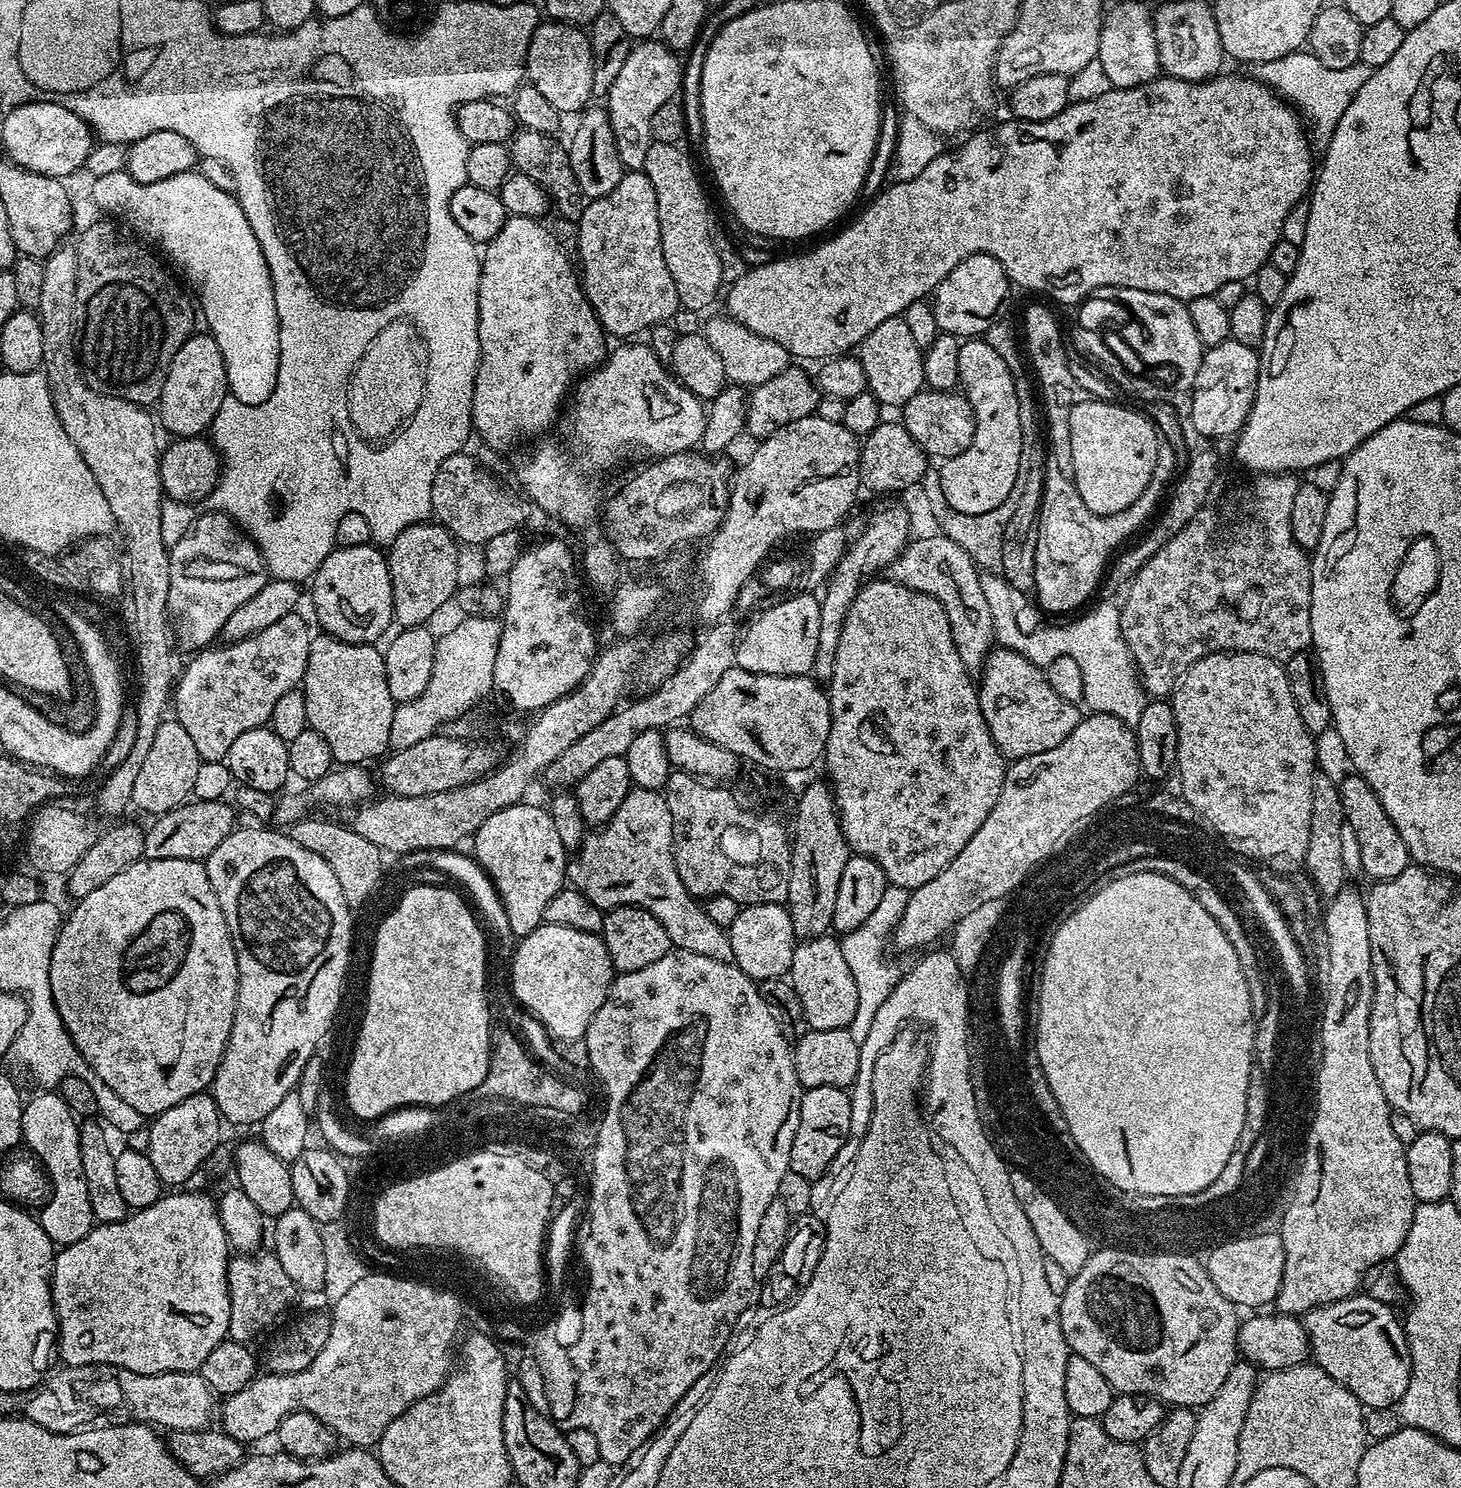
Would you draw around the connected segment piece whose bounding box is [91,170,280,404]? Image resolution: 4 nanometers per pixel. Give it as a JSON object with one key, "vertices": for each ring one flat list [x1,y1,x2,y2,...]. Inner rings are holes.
{"vertices":[[121,170,114,174,97,176,91,183,92,200,104,211,101,213,112,218,124,215,132,223,131,231,137,237,145,236,140,237,145,241,153,240,180,267,179,275,184,275,196,287,195,299,198,301,202,320,208,323,207,331,214,338,214,342,218,342,218,350,222,350,222,362,231,399,238,404,266,402,266,398,274,394,274,386,278,382,280,323,270,270,266,266,266,258,262,254,258,238,254,230,250,230,250,222,239,200,229,189,227,192,226,189,219,188,214,181,207,180,200,170,179,172,162,178,162,182,149,184,138,182,129,176,127,171]]}

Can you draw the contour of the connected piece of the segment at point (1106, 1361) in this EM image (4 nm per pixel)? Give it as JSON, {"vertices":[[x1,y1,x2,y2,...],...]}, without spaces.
{"vertices":[[1181,1250,1174,1256,1156,1257,1128,1256,1118,1252,1097,1256,1093,1251,1092,1257,1086,1262,1086,1266,1078,1275,1069,1279,1068,1288,1060,1297,1062,1334,1066,1338,1069,1349,1075,1355,1086,1358,1086,1362,1091,1362,1097,1370,1102,1370,1106,1382,1110,1382,1113,1390,1117,1393,1133,1392,1144,1396,1154,1396,1165,1405,1193,1410,1203,1408,1206,1402,1210,1402,1210,1398,1214,1398,1214,1394,1218,1394,1222,1382,1226,1382,1226,1374,1230,1374,1230,1370,1236,1365,1238,1359,1236,1339,1242,1323,1242,1316,1239,1314,1241,1315,1237,1305,1231,1304,1226,1298,1226,1294,1222,1294,1222,1290,1218,1290,1218,1286,1214,1286,1207,1267,1199,1259,1186,1258]]}

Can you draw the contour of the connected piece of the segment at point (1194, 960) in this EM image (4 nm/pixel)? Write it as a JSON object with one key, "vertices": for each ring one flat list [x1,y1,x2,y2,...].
{"vertices":[[1143,870,1142,880,1124,874,1122,882,1120,874,1112,878,1105,888,1102,887,1097,887,1087,900,1061,921,1061,928,1054,932,1043,955,1043,967,1039,973,1040,1013,1034,1025,1040,1059,1038,1067,1065,1116,1069,1134,1095,1171,1111,1176,1116,1184,1124,1188,1139,1189,1141,1192,1194,1194,1194,1189,1218,1178,1218,1173,1222,1166,1226,1166,1238,1142,1238,1134,1242,1134,1248,1079,1254,1065,1256,1047,1257,1021,1252,1011,1250,990,1246,986,1238,954,1234,954,1234,946,1230,946,1230,938,1226,938,1222,926,1218,926,1215,917,1198,903,1191,892,1180,896,1180,906,1176,906,1168,902,1170,896,1166,896,1166,877]]}

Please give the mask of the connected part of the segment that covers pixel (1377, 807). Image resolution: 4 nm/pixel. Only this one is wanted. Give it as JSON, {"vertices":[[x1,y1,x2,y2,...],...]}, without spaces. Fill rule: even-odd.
{"vertices":[[1349,774,1343,781,1339,781,1342,810,1344,811,1345,825,1354,830,1358,838,1359,853,1361,855,1361,871,1369,876,1369,881,1389,880,1398,878,1402,870,1410,866,1410,857,1406,850,1406,842,1402,842,1402,834,1398,834,1398,826,1390,822,1390,814,1378,802,1378,794,1370,790,1366,781,1355,774]]}

